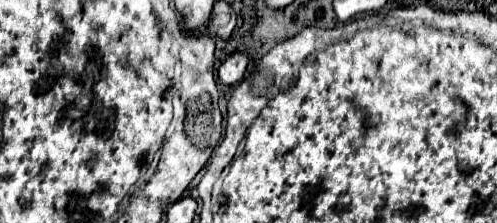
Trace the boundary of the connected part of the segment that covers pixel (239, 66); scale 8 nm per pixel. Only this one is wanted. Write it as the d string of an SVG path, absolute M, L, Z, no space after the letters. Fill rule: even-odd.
M241 52L231 54L221 66L219 66L219 80L225 86L233 86L237 82L241 82L243 74L247 68L247 56Z

